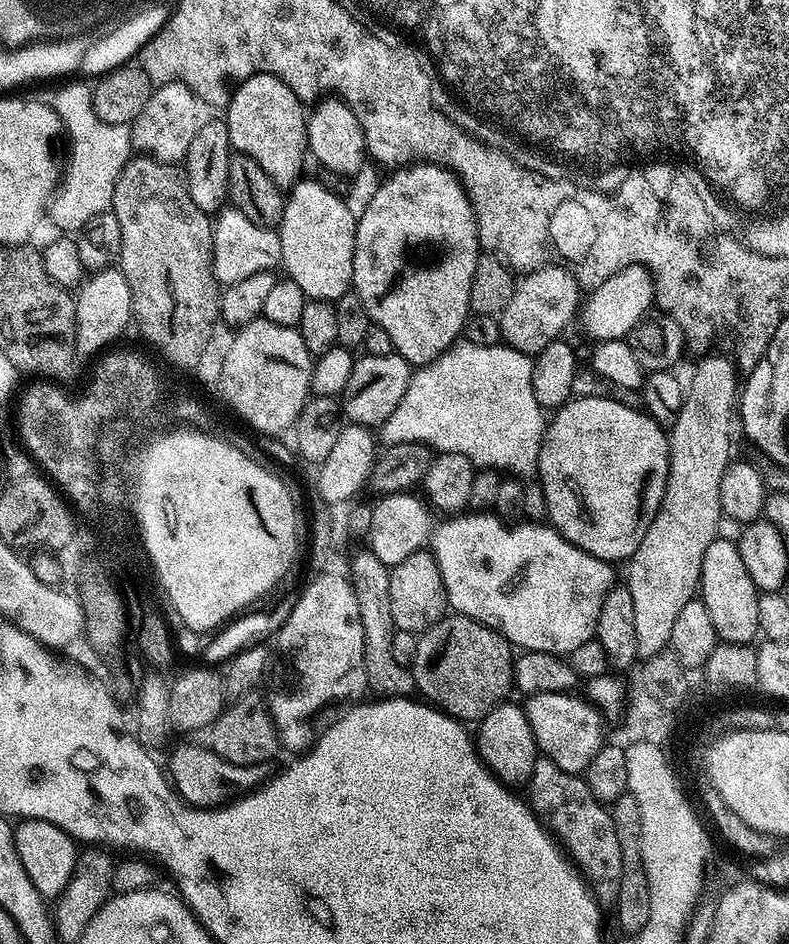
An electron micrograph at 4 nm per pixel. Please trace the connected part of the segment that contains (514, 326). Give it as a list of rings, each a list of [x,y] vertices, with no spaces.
[[[562,266],[535,268],[519,277],[510,302],[498,317],[503,343],[535,357],[536,353],[550,346],[550,342],[561,339],[563,332],[560,331],[574,320],[581,304],[582,289],[571,271]]]

